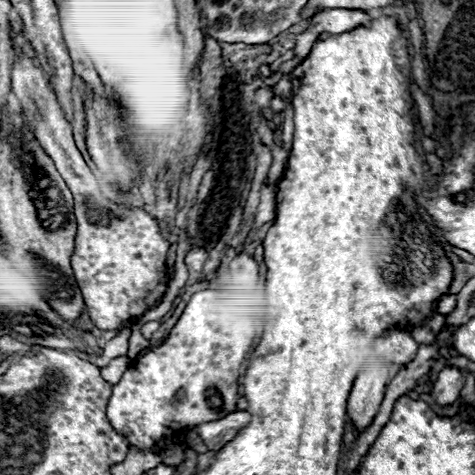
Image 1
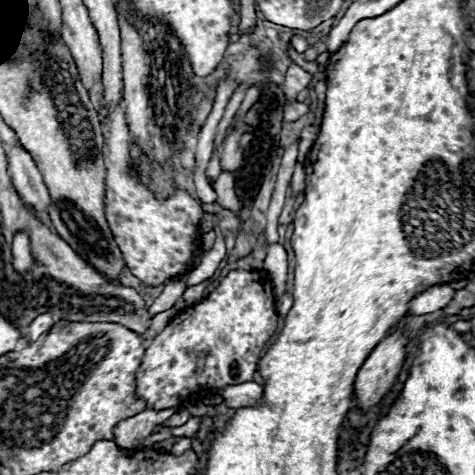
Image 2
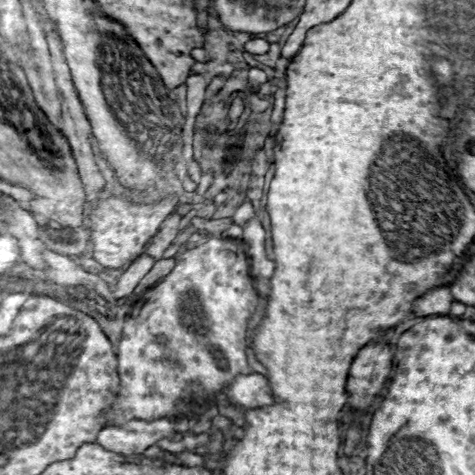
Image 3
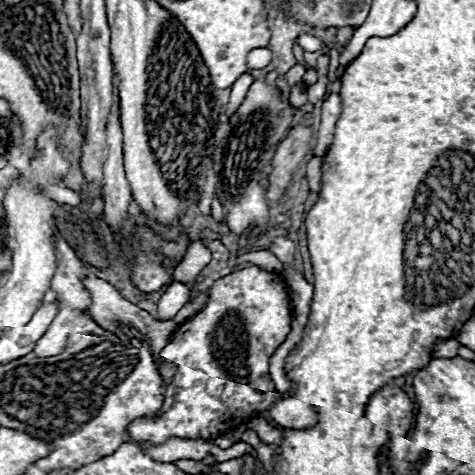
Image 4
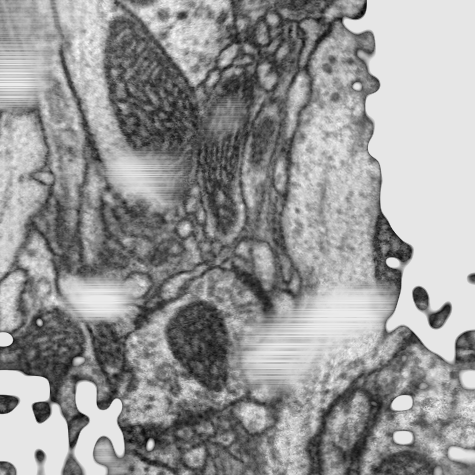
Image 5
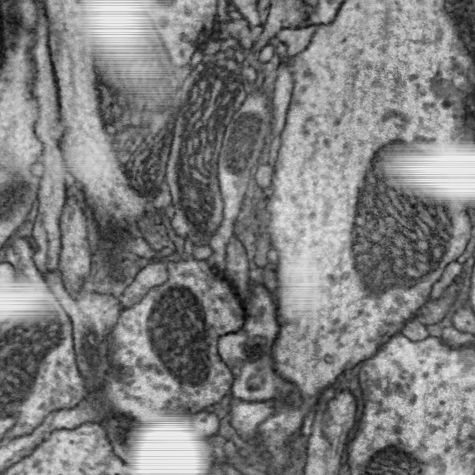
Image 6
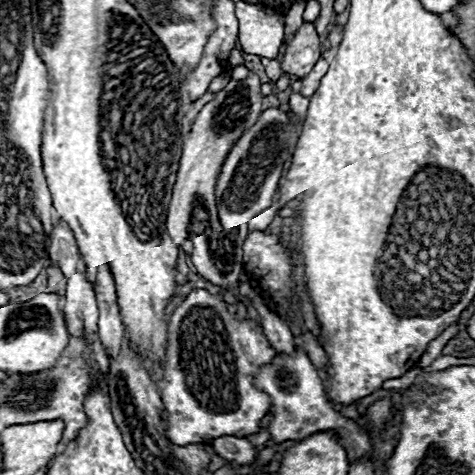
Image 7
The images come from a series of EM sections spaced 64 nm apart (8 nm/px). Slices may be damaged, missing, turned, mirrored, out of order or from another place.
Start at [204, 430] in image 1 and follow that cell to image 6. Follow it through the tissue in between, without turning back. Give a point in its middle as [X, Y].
[247, 416]

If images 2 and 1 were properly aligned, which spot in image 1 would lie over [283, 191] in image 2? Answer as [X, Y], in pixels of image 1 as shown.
[251, 220]

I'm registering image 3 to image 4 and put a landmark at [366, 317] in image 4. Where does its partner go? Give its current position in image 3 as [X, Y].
[344, 289]

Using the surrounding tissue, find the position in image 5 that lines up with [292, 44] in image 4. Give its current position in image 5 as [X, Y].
[259, 30]

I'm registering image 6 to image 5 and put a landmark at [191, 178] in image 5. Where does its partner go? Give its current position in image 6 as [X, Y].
[159, 166]

